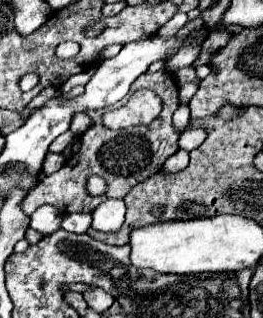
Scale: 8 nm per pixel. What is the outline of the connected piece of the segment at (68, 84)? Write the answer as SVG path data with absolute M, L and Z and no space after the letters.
M89 67L86 71L79 74L71 76L65 83L61 86L62 93L70 92L75 86L82 85L85 86L91 79L92 75L95 73L95 67Z

